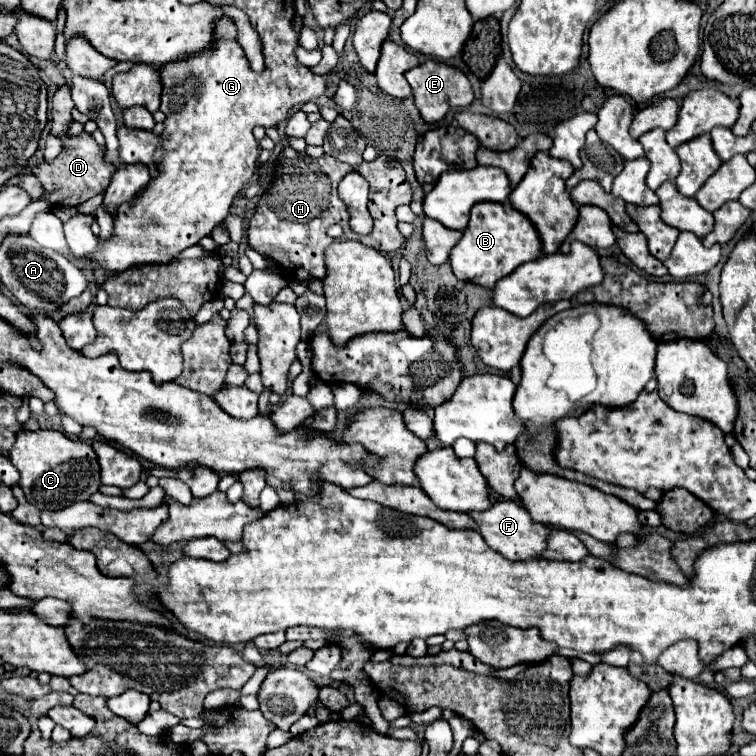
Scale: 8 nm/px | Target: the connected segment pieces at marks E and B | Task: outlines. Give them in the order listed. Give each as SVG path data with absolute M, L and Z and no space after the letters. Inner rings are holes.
M426 60L424 64L408 70L406 80L412 86L414 100L416 100L416 106L420 110L422 118L426 122L430 122L430 124L440 122L450 110L468 108L472 104L472 100L474 100L474 92L472 92L472 86L470 86L470 80L466 78L466 74L460 68L444 64L444 62Z
M478 202L472 206L470 224L464 236L450 252L450 266L458 280L466 280L484 288L512 274L520 264L536 260L542 254L540 238L534 224L508 202Z

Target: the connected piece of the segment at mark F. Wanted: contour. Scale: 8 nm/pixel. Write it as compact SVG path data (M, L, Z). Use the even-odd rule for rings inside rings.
M500 500L496 504L492 504L488 510L468 512L468 516L478 524L478 532L482 534L486 544L490 548L494 548L496 552L500 552L502 556L506 556L510 560L528 560L528 558L540 558L542 556L546 536L550 530L546 526L534 522L530 518L530 514L520 504L516 504L512 500Z

